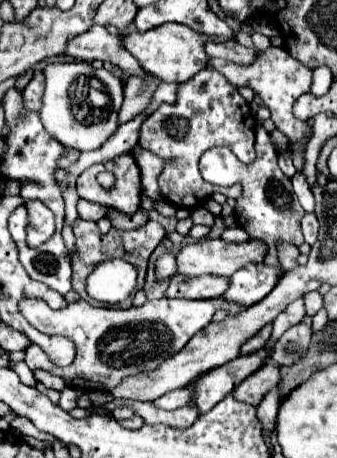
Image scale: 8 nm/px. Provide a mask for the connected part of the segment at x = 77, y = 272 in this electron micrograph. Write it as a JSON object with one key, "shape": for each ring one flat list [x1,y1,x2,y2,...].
{"shape":[[78,219,78,221,74,221,74,235,76,235,76,247,78,247,78,253,70,257,70,259,72,259,72,287,78,291,81,299,88,301,94,307,112,307,121,309,132,307,134,295,130,296,125,301,116,304,106,304,92,299,86,292,86,280,82,280,82,277,88,277,88,273,92,273,94,267,96,267,98,263,108,261,108,259,114,259,114,255,122,255,124,261,128,261,130,265,134,265,137,269,138,276,136,290,143,289,148,257,150,257,150,253,156,249,156,245,164,239,164,235,166,235,164,227,162,227,158,221,148,221,144,227,134,229,134,231,116,231,116,229,110,229,108,235,102,235,100,229,98,229,98,225,96,225,94,221]]}

